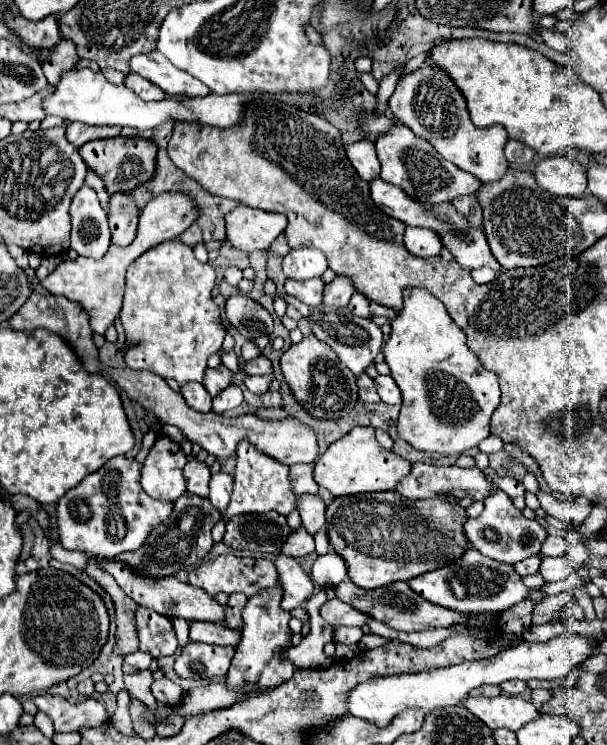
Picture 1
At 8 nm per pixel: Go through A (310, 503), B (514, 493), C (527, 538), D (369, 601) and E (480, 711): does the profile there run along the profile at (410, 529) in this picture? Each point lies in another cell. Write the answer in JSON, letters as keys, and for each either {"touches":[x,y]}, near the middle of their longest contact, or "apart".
{"A":{"touches":[325,517]},"B":"apart","C":{"touches":[464,533]},"D":{"touches":[377,587]},"E":"apart"}

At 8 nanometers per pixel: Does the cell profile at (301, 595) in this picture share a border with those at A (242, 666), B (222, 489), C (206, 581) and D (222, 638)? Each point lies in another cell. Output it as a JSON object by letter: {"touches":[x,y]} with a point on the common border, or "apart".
{"A":{"touches":[281,598]},"B":"apart","C":{"touches":[277,572]},"D":"apart"}

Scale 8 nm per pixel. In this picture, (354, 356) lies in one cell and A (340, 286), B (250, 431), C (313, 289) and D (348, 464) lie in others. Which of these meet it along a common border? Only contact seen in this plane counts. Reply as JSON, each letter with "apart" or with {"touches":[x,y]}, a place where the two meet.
{"A":{"touches":[334,306]},"B":"apart","C":{"touches":[303,301]},"D":"apart"}

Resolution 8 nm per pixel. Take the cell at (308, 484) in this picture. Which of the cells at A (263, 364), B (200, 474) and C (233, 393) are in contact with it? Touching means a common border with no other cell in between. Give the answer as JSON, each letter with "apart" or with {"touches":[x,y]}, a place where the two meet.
{"A":"apart","B":"apart","C":"apart"}

